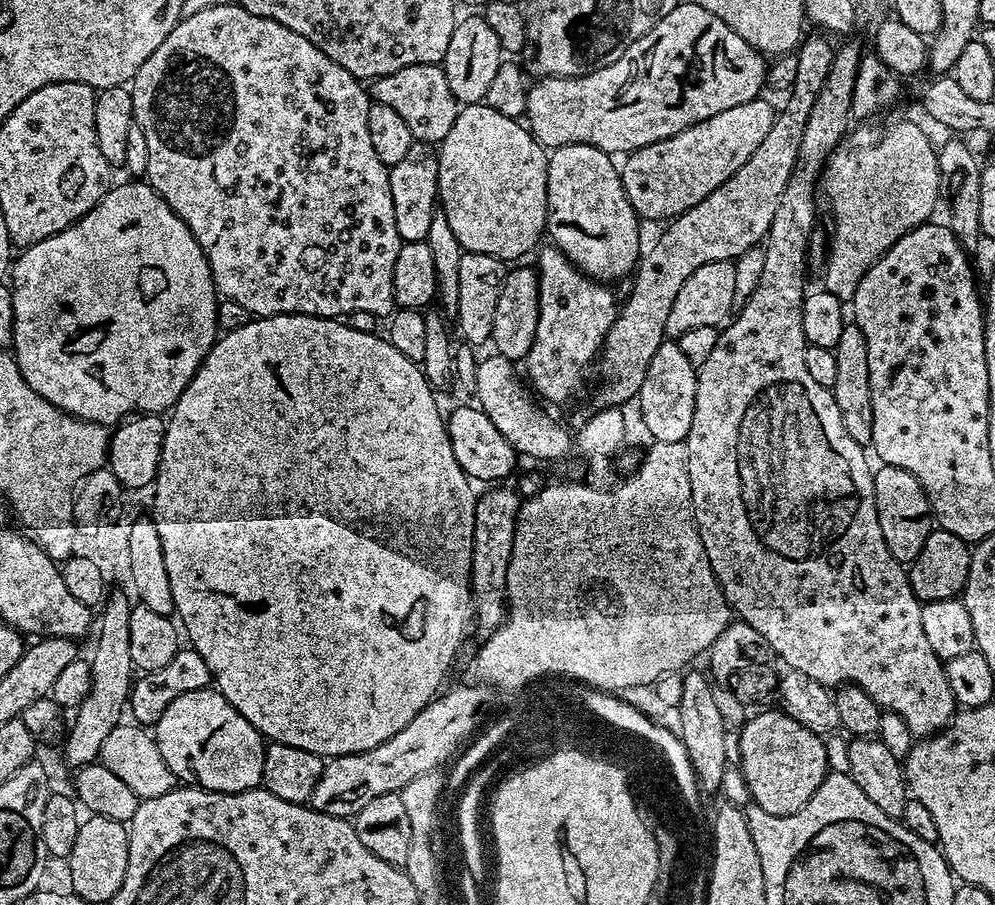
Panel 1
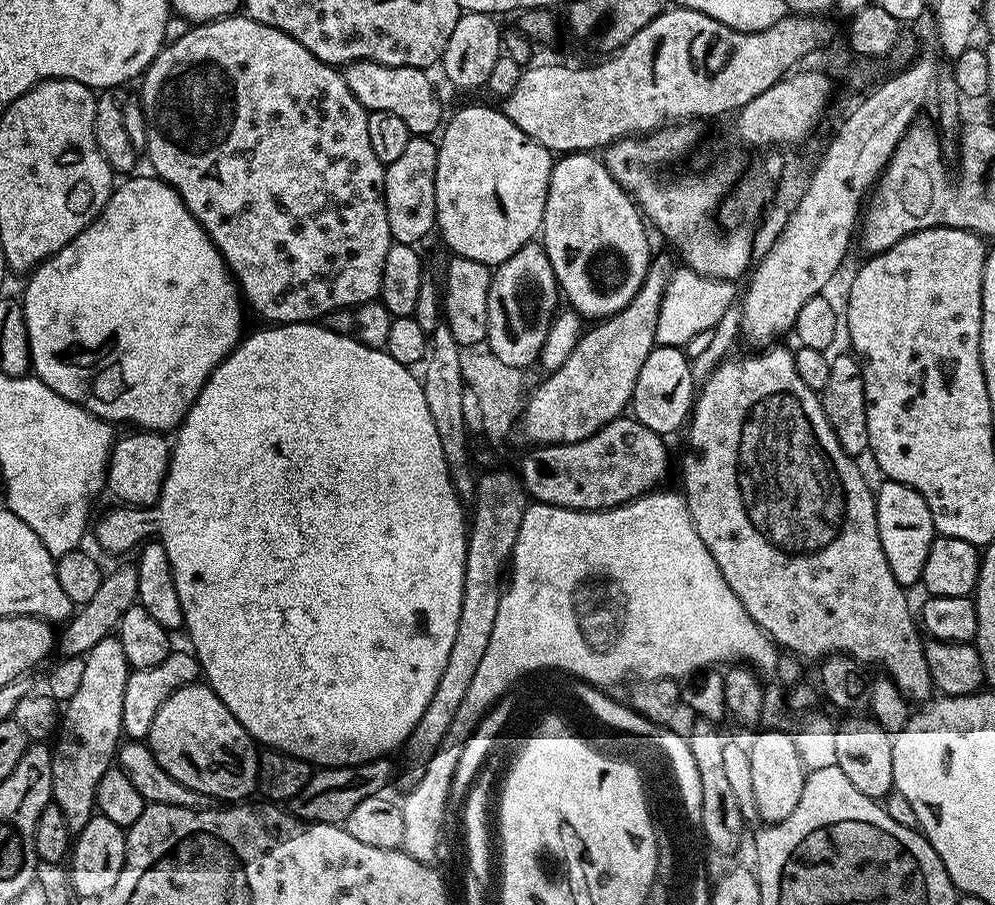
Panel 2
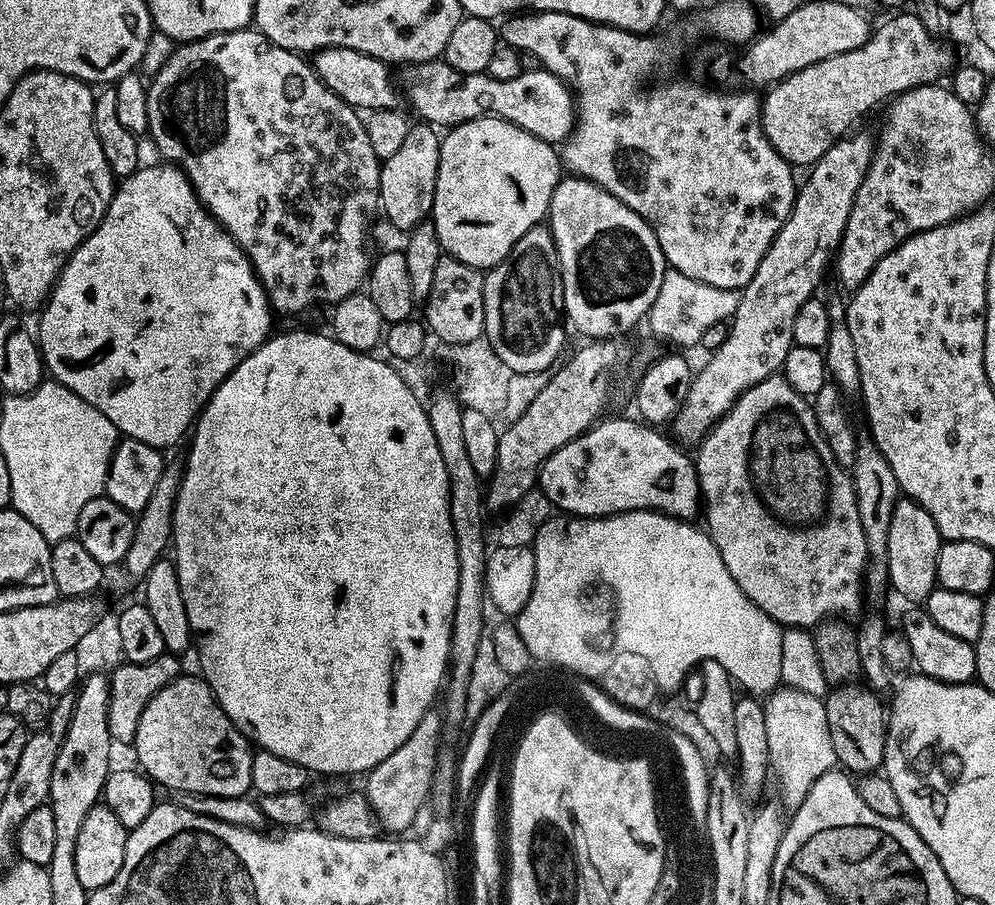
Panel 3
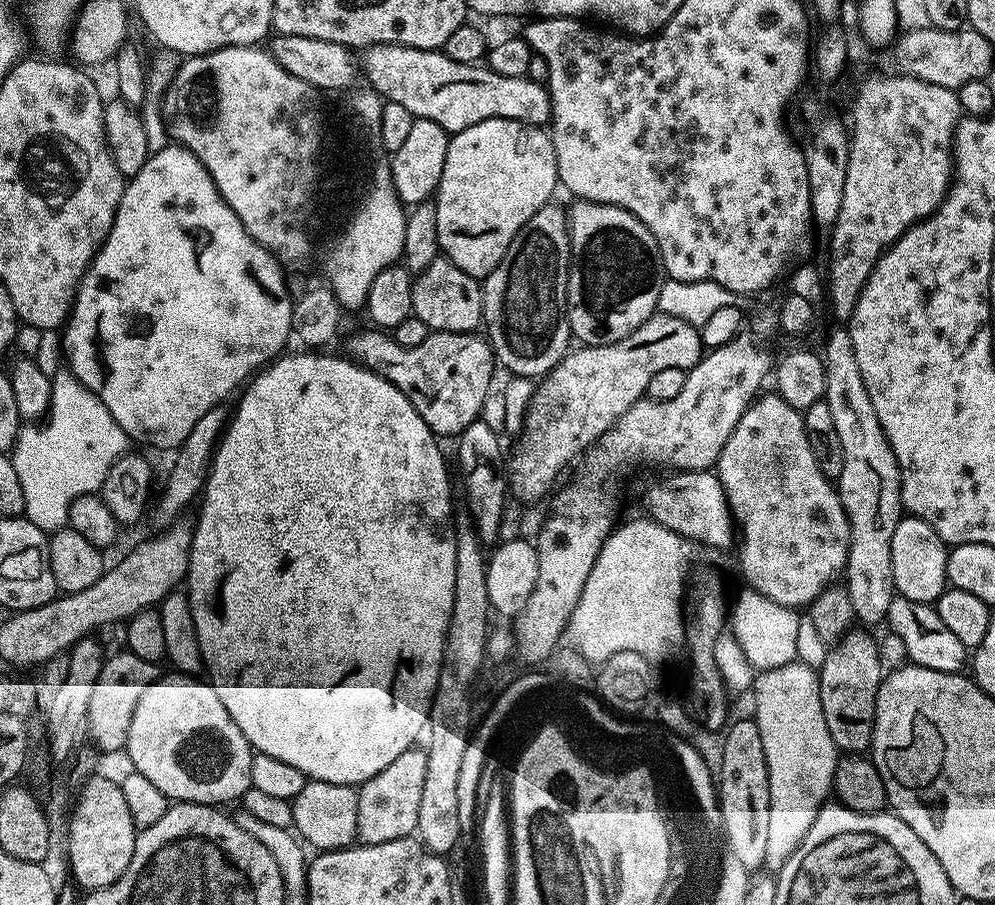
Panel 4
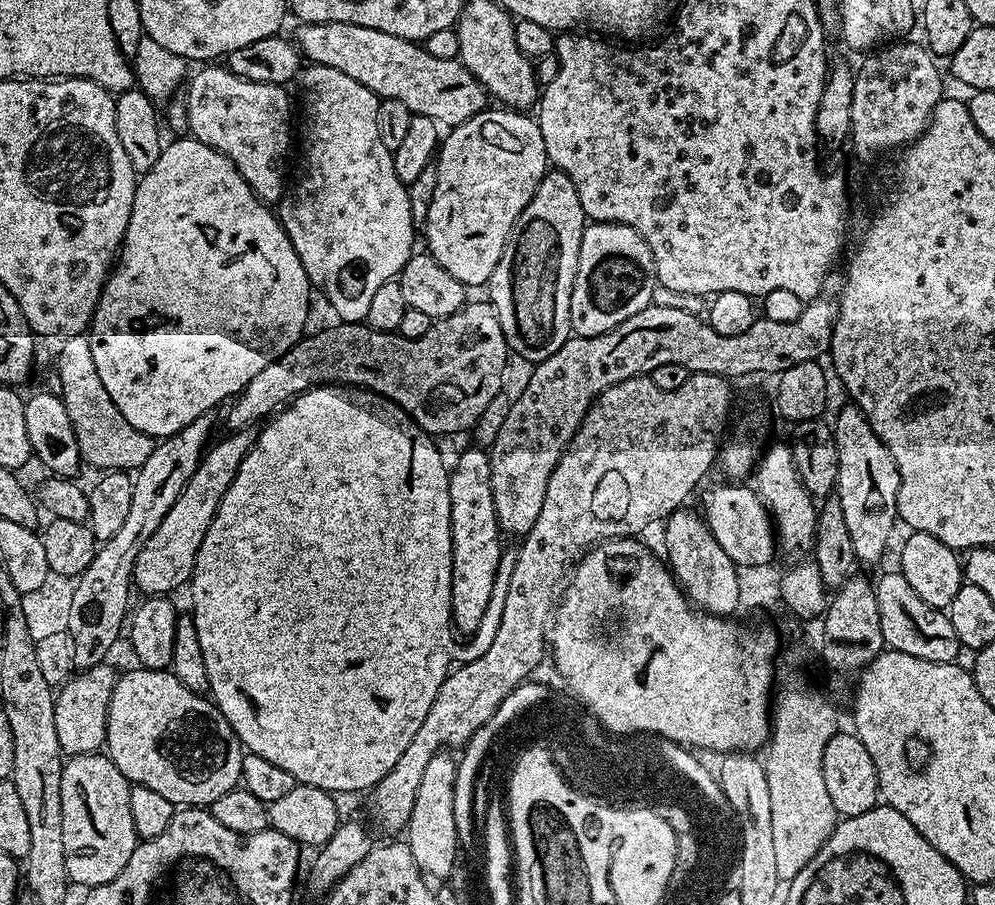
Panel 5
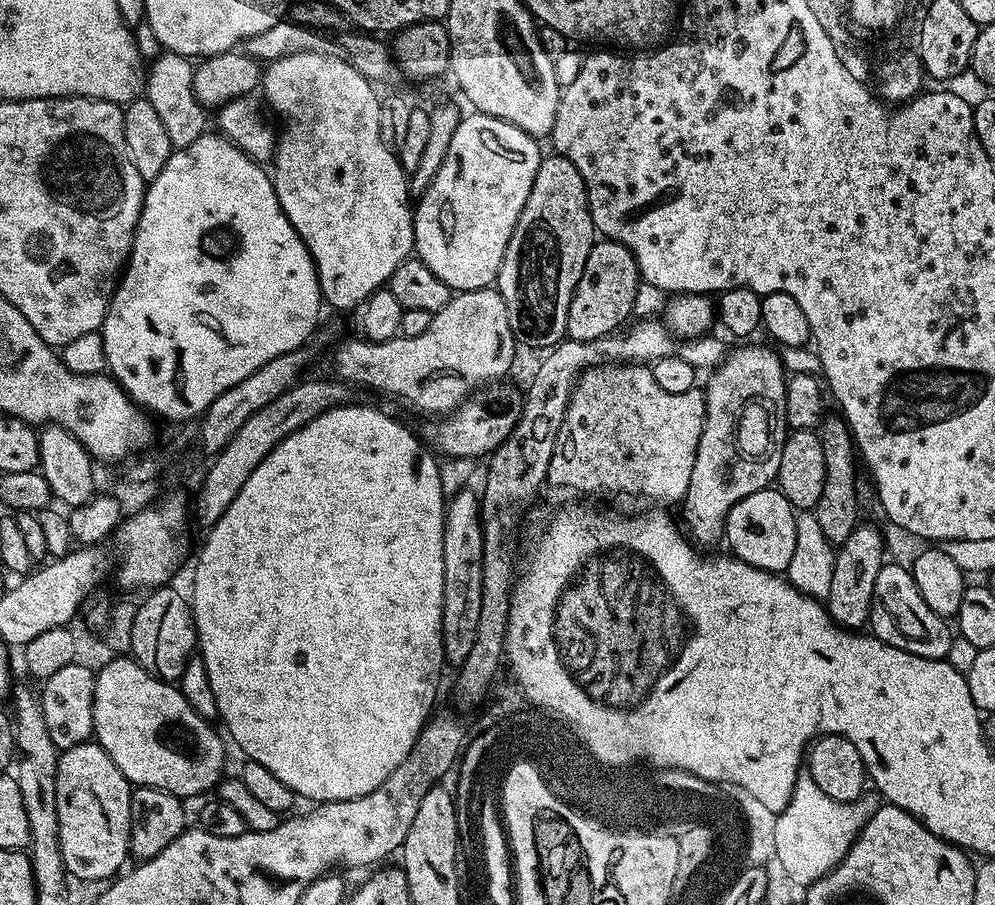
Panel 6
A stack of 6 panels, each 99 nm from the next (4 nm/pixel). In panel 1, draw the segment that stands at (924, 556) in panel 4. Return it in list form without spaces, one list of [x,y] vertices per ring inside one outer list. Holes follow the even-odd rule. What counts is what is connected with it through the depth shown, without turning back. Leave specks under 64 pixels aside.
[[[885,464],[877,467],[872,481],[882,538],[886,538],[886,546],[890,546],[890,554],[894,554],[896,560],[905,566],[911,565],[912,560],[918,558],[918,550],[922,550],[922,545],[934,527],[932,507],[928,505],[926,494],[918,478],[898,466]]]

